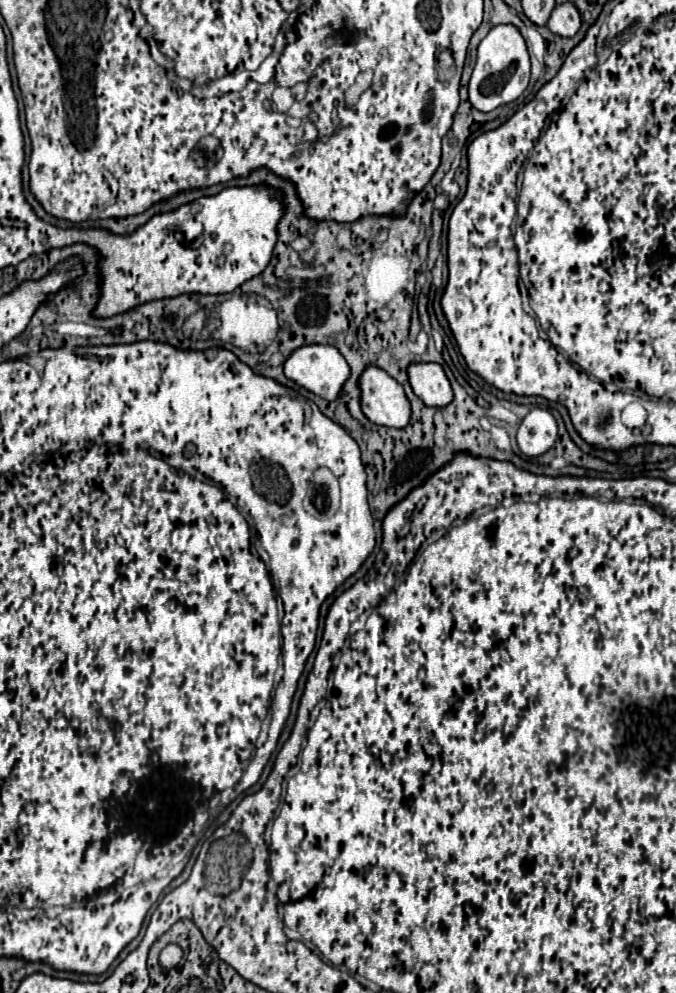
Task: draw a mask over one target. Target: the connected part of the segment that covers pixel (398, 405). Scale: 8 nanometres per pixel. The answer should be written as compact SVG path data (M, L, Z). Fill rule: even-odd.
M370 364L364 368L358 384L362 392L360 406L370 422L392 428L402 428L408 424L408 398L402 386L390 374Z

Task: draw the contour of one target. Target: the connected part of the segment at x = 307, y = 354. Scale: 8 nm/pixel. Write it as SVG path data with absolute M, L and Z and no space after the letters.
M306 344L288 356L284 374L298 386L304 386L326 400L336 400L342 384L350 376L350 368L334 346Z

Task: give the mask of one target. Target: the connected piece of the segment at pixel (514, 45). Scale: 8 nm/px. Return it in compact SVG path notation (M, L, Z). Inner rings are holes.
M514 24L494 26L478 46L478 60L468 84L468 96L474 108L490 112L502 104L516 100L530 80L530 54L526 40Z

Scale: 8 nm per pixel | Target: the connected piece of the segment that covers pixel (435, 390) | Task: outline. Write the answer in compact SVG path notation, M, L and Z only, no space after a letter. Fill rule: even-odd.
M412 362L408 366L408 380L418 398L426 406L446 406L452 402L452 388L440 364L434 362Z

